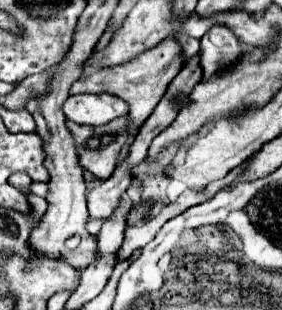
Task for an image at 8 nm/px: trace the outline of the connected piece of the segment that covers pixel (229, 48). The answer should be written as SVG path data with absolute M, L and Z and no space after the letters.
M212 26L202 38L200 38L200 68L204 70L204 78L200 82L206 82L212 74L224 72L236 66L236 62L242 58L244 48L242 42L228 30L228 26Z

